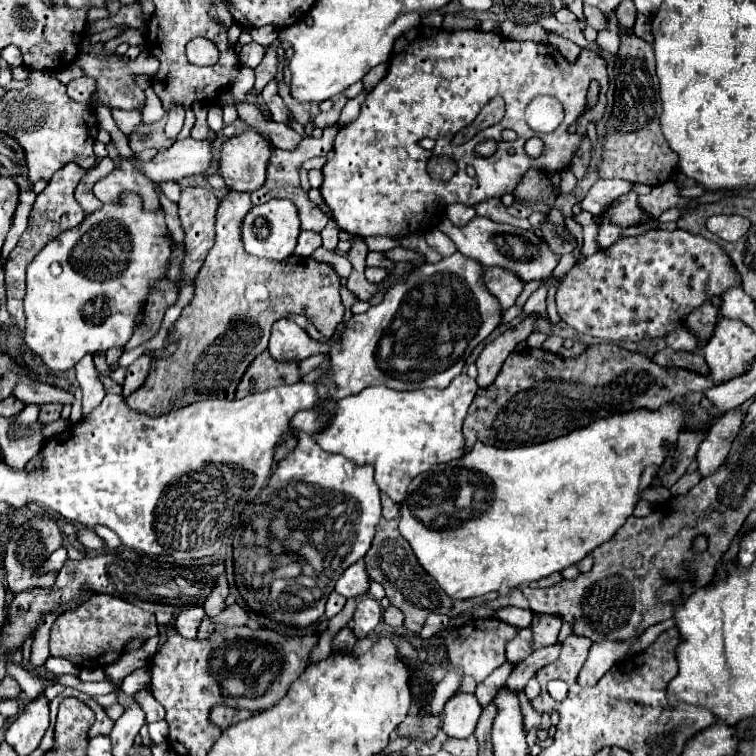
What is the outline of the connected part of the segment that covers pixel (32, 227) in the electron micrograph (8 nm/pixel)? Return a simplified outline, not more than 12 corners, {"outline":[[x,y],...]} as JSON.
{"outline":[[66,164],[36,196],[28,228],[6,260],[6,308],[20,336],[24,276],[32,258],[84,210],[74,188],[84,176]]}

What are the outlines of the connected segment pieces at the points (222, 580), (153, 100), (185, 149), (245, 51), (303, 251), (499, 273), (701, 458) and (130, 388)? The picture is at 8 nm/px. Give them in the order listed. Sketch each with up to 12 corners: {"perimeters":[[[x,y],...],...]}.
{"perimeters":[[[226,576],[216,580],[216,588],[206,600],[204,610],[214,616],[226,610],[230,594]],[[152,86],[145,91],[142,111],[144,123],[159,121],[165,115],[161,101]],[[176,140],[136,166],[154,182],[202,174],[214,142]],[[256,42],[242,46],[240,64],[256,68],[266,48]],[[302,230],[296,244],[298,256],[310,256],[322,246],[320,232]],[[486,268],[482,280],[500,302],[514,306],[524,284],[502,268]],[[744,410],[718,418],[702,440],[696,462],[702,478],[726,460]],[[144,352],[126,370],[122,394],[130,396],[148,378],[152,358]]]}

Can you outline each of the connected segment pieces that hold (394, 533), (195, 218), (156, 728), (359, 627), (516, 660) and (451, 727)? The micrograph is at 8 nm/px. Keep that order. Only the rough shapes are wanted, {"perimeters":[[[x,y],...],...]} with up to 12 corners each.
{"perimeters":[[[380,520],[364,556],[404,626],[430,612],[456,618],[484,598],[454,600],[424,572],[394,520]],[[182,190],[186,232],[182,282],[196,278],[214,244],[218,196]],[[165,720],[149,723],[153,742],[168,739],[169,727]],[[366,598],[354,612],[354,634],[368,636],[381,619],[379,602]],[[532,628],[508,642],[506,656],[520,664],[532,654]],[[458,692],[444,706],[444,732],[468,738],[482,708]]]}

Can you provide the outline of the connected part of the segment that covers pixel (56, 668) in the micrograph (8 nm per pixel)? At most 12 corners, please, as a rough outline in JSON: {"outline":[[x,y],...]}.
{"outline":[[50,656],[44,666],[55,675],[78,676],[81,668]]}

